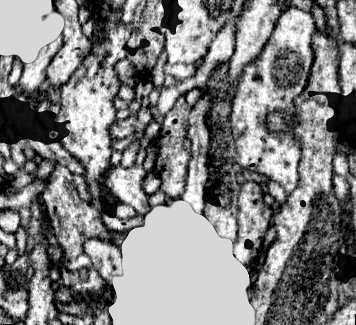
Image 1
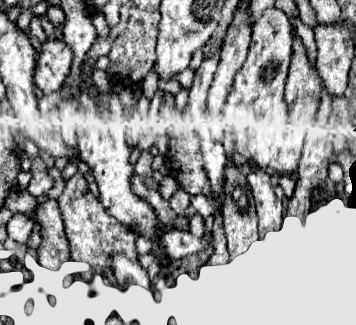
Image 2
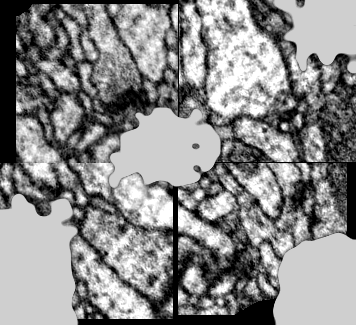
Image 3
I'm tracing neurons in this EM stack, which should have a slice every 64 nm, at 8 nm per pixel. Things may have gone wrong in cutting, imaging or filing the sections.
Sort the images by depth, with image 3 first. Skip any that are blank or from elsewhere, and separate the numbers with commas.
3, 2, 1

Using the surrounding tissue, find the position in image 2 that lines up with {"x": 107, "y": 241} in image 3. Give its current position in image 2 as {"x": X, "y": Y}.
{"x": 78, "y": 216}

